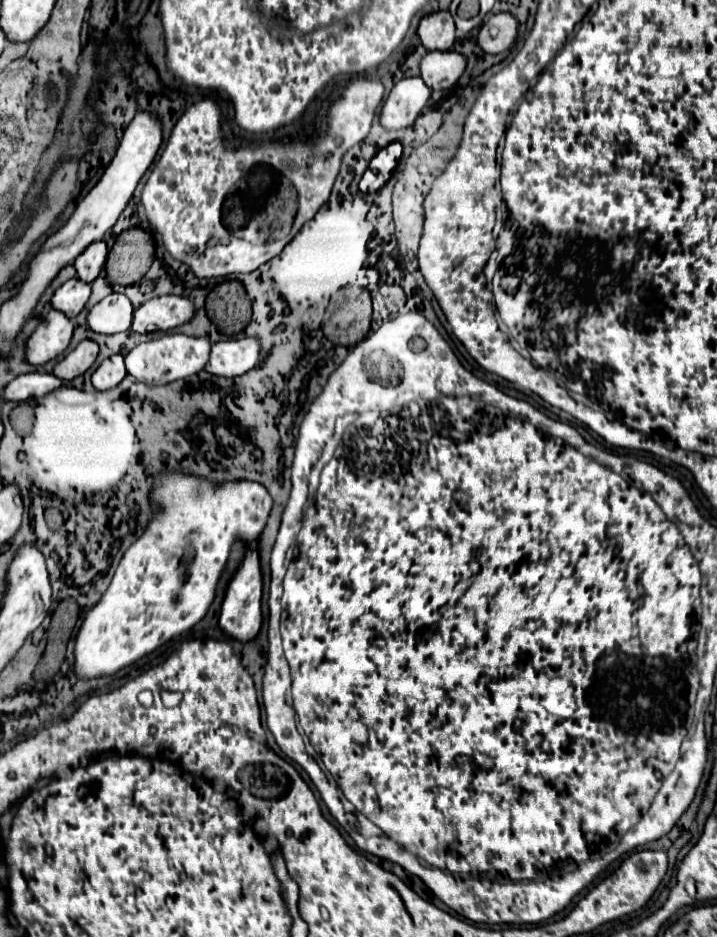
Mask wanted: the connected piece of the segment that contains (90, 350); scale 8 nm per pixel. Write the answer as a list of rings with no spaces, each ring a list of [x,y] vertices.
[[[82,341],[74,351],[70,351],[56,367],[54,375],[64,381],[72,381],[74,377],[86,373],[98,357],[98,345],[94,341]]]

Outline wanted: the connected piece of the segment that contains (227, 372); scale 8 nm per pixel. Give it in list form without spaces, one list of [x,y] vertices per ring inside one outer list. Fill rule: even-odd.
[[[252,337],[220,341],[212,345],[206,371],[218,377],[232,379],[232,377],[244,375],[250,369],[254,369],[258,355],[260,355],[260,343]]]

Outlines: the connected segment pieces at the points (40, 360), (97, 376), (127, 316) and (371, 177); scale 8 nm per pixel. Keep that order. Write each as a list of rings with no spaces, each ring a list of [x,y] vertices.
[[[52,309],[42,323],[36,327],[36,331],[26,341],[26,361],[34,367],[40,367],[52,359],[56,359],[60,353],[66,351],[72,339],[72,321]]]
[[[114,355],[102,361],[102,365],[92,373],[92,383],[98,391],[106,391],[106,389],[112,389],[116,383],[120,383],[124,377],[126,377],[124,357]]]
[[[112,293],[100,303],[96,303],[88,313],[88,327],[94,333],[114,335],[120,331],[128,331],[132,325],[134,307],[126,295]]]
[[[390,143],[386,147],[382,147],[376,153],[376,157],[372,157],[368,169],[364,171],[364,175],[360,179],[360,191],[364,191],[364,193],[378,191],[392,177],[400,155],[402,155],[400,143]]]

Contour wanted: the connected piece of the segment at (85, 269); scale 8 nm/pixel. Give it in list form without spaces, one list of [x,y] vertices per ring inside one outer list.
[[[96,241],[90,247],[86,247],[76,259],[78,277],[84,283],[92,283],[100,275],[102,267],[106,263],[106,255],[108,255],[108,249],[106,249],[104,241]]]

